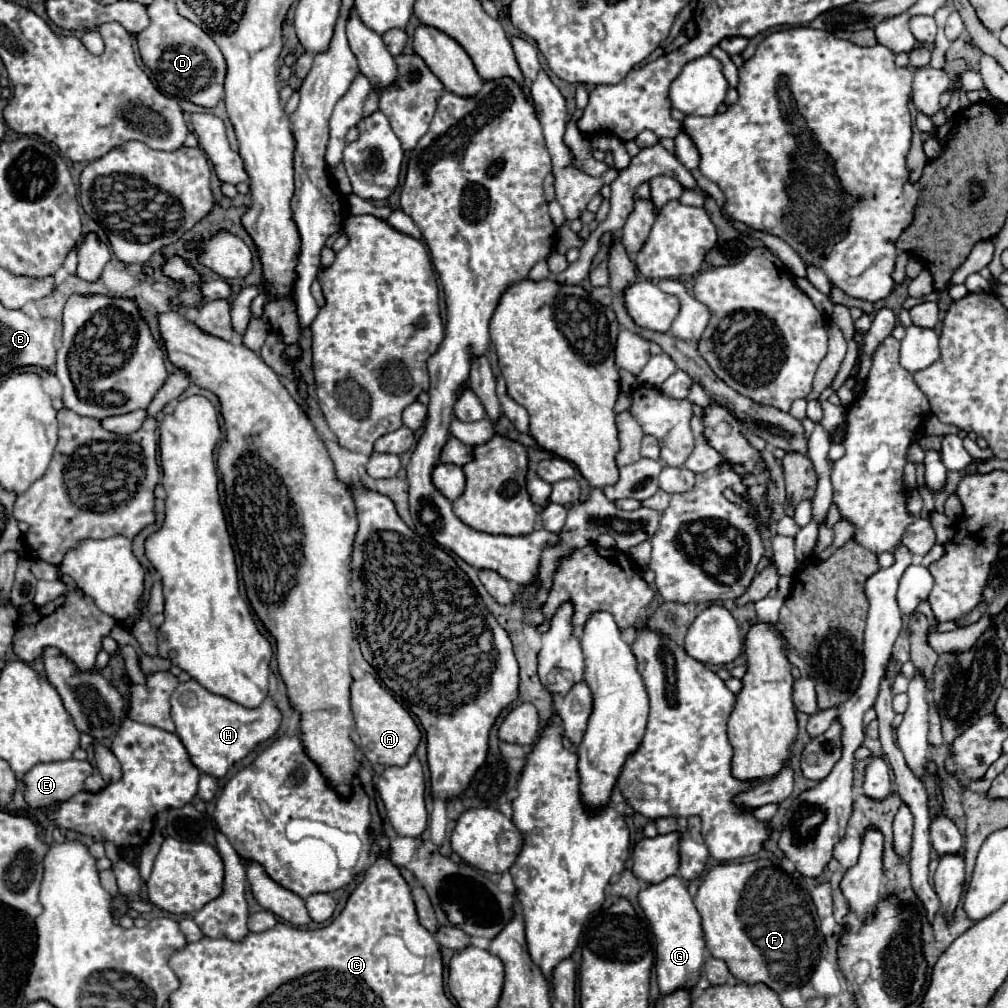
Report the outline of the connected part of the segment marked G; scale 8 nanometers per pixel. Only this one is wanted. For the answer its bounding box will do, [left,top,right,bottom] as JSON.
[639,875,705,995]

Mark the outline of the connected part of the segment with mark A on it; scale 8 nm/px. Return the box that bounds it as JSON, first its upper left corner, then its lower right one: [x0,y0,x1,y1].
[351,673,421,765]

